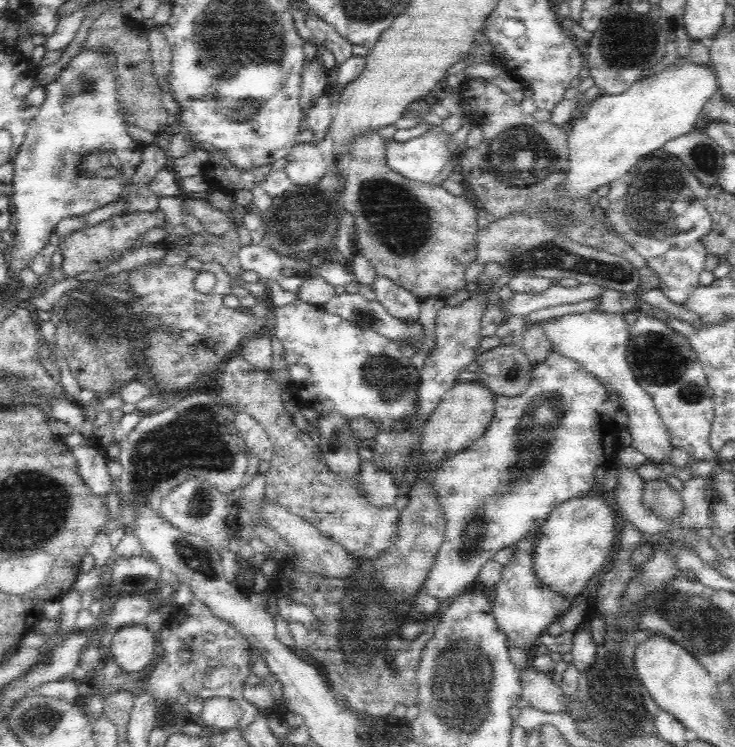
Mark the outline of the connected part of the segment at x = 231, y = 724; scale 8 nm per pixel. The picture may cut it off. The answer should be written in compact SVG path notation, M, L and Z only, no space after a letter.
M215 697L203 702L204 709L199 714L209 728L230 730L239 725L244 713L239 703L226 697Z

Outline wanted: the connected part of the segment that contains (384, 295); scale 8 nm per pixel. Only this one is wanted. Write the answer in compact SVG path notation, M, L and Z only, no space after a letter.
M378 276L372 287L376 294L376 301L388 311L390 317L408 326L419 321L421 302L413 294L398 286L391 278Z

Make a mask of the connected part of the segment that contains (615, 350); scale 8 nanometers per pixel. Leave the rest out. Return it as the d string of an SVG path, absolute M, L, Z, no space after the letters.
M588 311L584 314L566 314L560 318L542 322L546 338L552 349L566 358L582 365L605 385L610 394L616 395L628 416L626 429L632 436L632 447L646 456L647 461L660 466L670 461L673 448L668 437L668 429L662 423L653 398L638 384L627 358L629 330L623 314L609 314Z

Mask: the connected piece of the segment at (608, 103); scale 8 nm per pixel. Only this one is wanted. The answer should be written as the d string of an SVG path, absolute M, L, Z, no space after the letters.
M688 58L670 64L666 70L660 70L654 75L643 77L634 82L622 94L602 95L594 98L585 115L576 115L567 125L568 150L570 166L568 176L558 188L560 197L580 199L588 197L591 192L600 186L610 185L614 180L621 178L640 161L646 154L660 150L666 142L678 138L680 134L690 132L700 125L700 114L705 102L716 94L718 81L710 64L697 64Z

